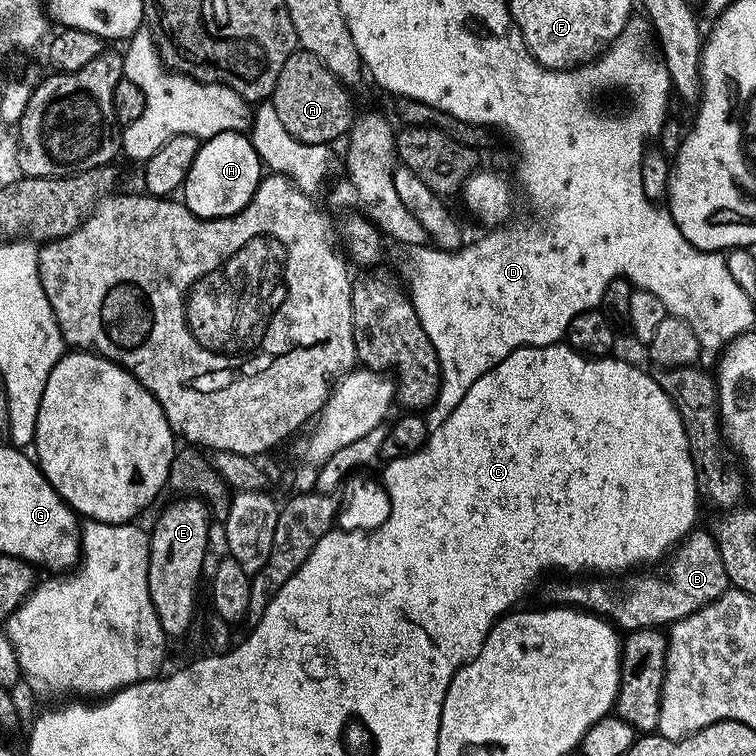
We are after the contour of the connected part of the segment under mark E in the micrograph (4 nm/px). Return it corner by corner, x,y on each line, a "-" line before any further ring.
176,498
176,501
156,520
156,529
151,529
148,542
148,589
150,602
154,602
154,614
162,624
165,637
180,636
192,624
196,616
196,586
200,571
204,568
204,555
208,552
208,520
210,513
203,500

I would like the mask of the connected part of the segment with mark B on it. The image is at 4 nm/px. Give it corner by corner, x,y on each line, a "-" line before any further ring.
693,530
676,545
667,557
661,576
636,576
629,584
615,584
615,579
588,578
585,584
560,584
552,596
557,605
571,606
604,617
617,629
636,632
640,628
671,626
682,618
702,610
727,592
730,585
726,566
722,566
722,554
711,531

